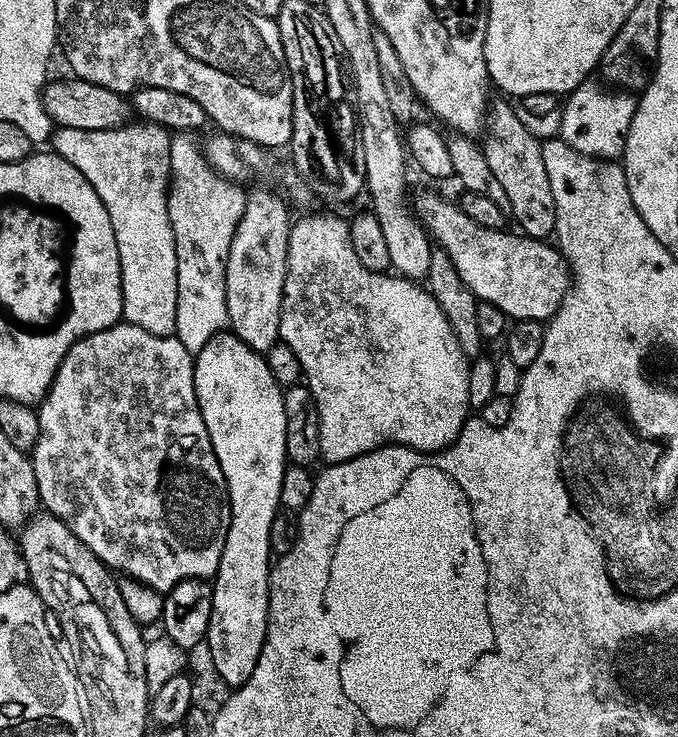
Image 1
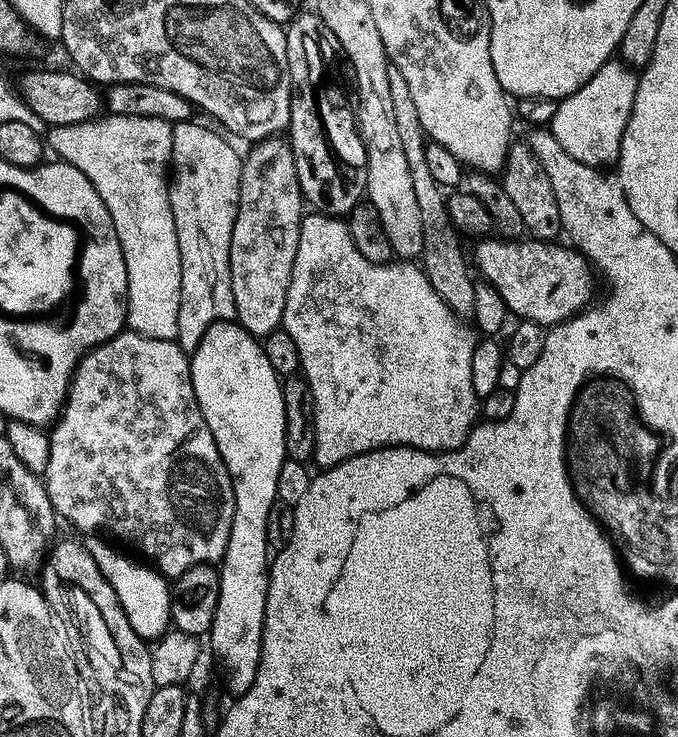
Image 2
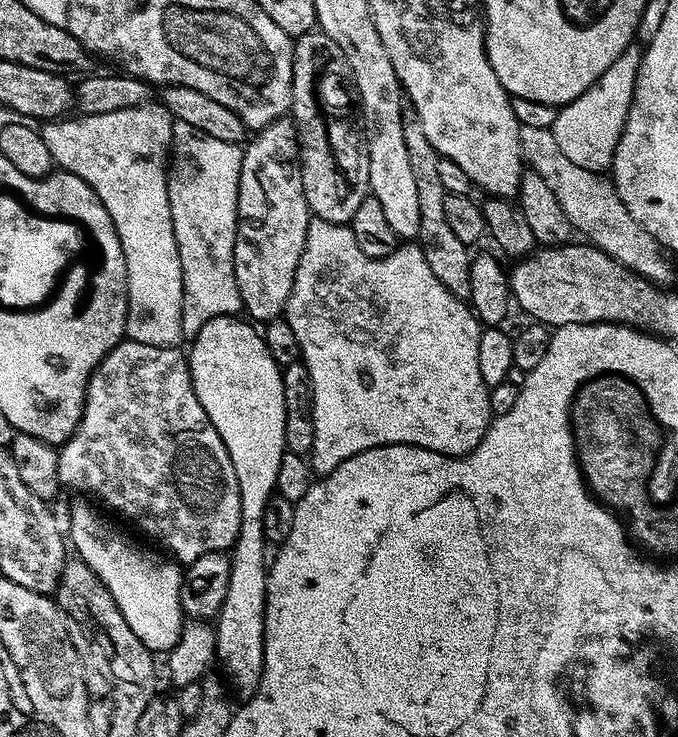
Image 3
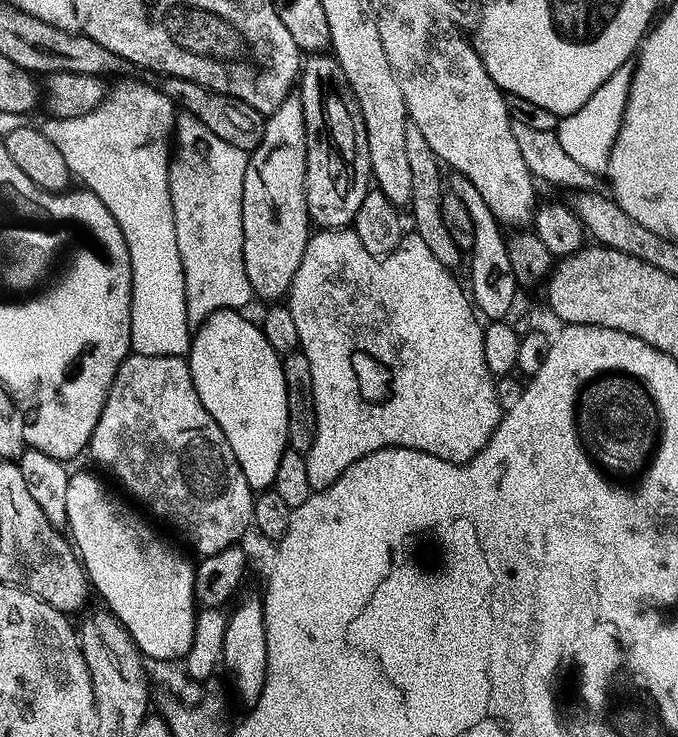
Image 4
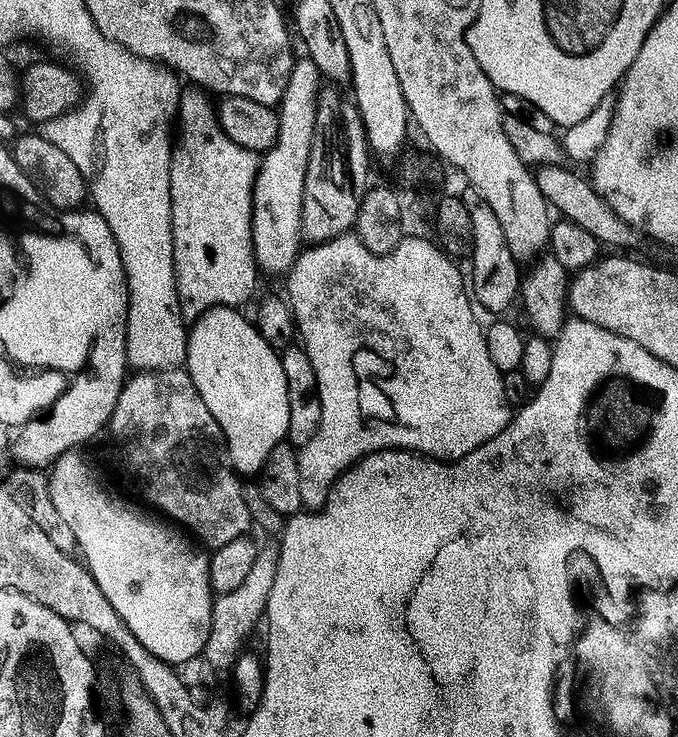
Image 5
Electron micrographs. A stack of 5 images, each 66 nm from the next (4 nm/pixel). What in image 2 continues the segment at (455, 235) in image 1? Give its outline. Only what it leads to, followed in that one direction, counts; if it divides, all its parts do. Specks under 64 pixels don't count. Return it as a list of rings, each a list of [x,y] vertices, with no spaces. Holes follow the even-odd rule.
[[[484,238],[479,241],[476,248],[476,260],[474,256],[474,268],[480,272],[485,281],[491,284],[494,290],[502,296],[502,302],[506,302],[509,313],[520,320],[533,320],[535,324],[555,326],[563,320],[571,320],[579,312],[589,307],[592,296],[592,276],[594,269],[582,253],[571,246],[563,248],[560,242],[545,242],[531,238]]]

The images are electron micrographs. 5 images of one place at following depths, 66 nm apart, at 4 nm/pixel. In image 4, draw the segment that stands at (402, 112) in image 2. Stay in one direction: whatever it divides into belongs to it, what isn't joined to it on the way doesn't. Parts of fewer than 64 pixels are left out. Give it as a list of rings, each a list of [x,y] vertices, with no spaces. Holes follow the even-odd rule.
[[[414,123],[406,126],[406,159],[410,166],[410,186],[412,187],[412,220],[416,223],[415,235],[430,246],[430,254],[442,262],[442,266],[456,270],[459,269],[462,253],[458,246],[454,246],[454,238],[450,238],[445,224],[442,222],[442,198],[446,195],[446,180],[440,177],[441,160],[436,157],[434,150],[430,150],[430,142],[426,142],[426,137],[422,130]]]

